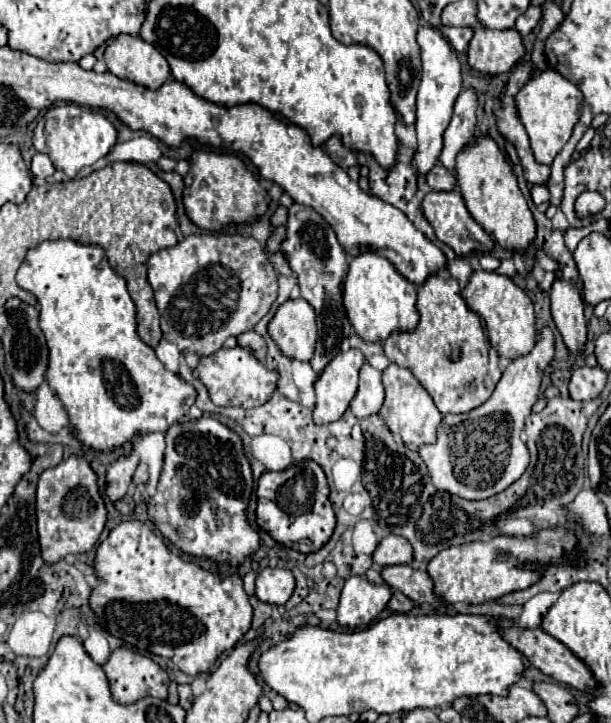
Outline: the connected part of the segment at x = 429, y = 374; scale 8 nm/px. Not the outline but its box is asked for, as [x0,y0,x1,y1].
[382,276,502,414]

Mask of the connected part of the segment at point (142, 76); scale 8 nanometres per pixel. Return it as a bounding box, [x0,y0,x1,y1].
[104,36,170,90]

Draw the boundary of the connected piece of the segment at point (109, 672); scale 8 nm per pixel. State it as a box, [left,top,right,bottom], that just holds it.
[102,646,170,704]

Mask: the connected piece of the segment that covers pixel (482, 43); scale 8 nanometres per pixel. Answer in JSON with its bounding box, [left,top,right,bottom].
[468,28,526,74]

